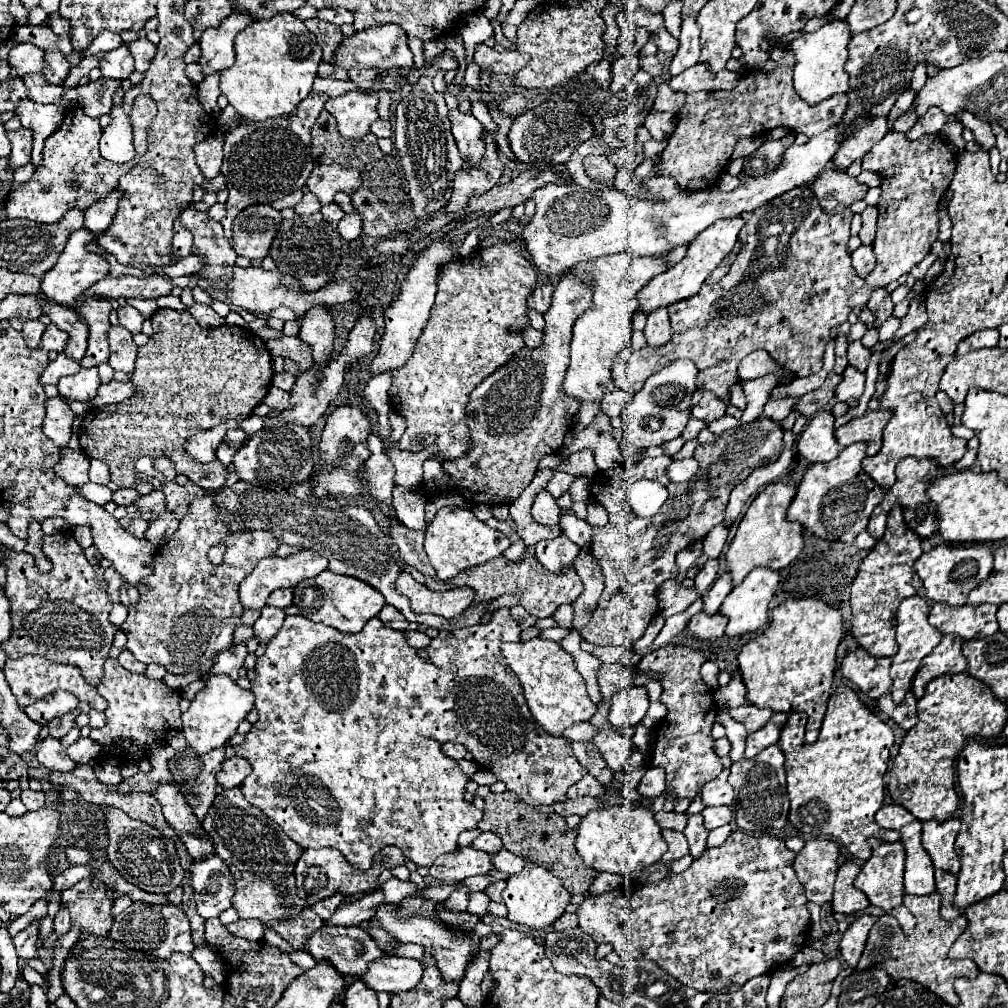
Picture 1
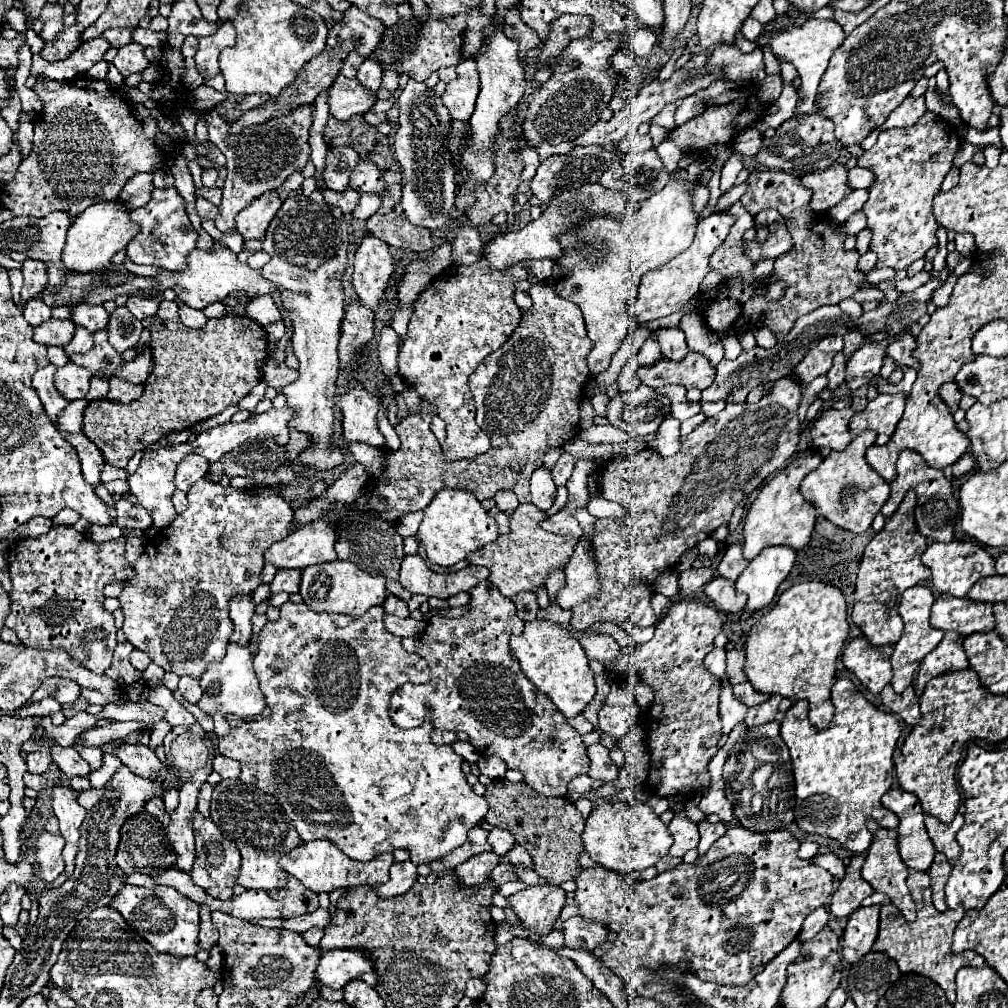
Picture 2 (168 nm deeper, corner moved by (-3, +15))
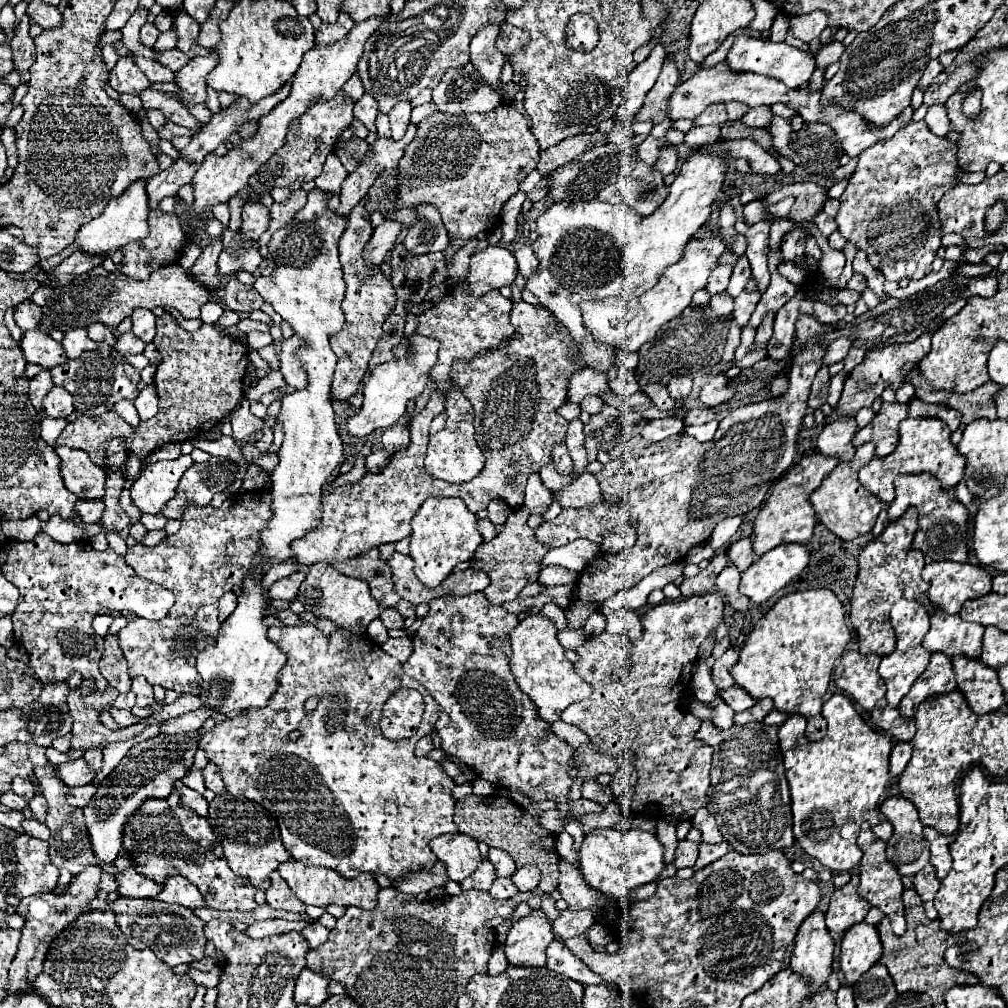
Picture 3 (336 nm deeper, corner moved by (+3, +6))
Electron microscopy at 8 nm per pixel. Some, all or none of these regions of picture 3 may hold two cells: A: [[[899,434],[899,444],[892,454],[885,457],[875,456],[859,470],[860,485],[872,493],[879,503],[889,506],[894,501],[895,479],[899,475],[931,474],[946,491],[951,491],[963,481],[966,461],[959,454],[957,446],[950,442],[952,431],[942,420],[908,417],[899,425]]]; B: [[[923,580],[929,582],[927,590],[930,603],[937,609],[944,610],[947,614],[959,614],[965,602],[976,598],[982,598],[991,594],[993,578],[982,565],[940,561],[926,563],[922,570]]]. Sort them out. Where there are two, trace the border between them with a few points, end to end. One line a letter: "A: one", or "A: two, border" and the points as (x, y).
A: one
B: one

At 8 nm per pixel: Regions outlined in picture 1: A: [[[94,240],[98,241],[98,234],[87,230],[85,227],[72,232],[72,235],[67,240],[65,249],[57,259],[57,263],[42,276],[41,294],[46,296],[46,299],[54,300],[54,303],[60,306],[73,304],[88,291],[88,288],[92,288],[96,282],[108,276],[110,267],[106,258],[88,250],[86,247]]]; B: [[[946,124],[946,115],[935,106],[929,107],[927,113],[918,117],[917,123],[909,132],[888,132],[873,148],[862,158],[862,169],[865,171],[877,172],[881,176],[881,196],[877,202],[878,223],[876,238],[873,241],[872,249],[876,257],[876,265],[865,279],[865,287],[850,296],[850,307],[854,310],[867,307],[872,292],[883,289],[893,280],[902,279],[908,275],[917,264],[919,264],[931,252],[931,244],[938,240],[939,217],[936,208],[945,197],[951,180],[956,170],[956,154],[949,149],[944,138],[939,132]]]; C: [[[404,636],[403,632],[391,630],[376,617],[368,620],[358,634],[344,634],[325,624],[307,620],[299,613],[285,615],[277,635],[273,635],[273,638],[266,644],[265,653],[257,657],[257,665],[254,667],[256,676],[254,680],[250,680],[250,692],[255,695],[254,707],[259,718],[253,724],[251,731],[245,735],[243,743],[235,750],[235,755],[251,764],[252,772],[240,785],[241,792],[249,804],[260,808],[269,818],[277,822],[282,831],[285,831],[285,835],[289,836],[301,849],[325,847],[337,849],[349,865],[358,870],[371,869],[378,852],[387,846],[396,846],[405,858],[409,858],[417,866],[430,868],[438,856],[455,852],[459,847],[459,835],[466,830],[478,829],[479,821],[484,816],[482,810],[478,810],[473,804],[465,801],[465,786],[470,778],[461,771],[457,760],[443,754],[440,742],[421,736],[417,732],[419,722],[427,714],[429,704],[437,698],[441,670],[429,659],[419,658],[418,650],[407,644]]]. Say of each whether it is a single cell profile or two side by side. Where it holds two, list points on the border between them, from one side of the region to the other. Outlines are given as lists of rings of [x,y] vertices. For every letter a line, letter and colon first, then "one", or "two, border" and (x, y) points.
A: one
B: two, border (906, 133), (905, 135), (912, 140), (925, 134), (938, 135)
C: one

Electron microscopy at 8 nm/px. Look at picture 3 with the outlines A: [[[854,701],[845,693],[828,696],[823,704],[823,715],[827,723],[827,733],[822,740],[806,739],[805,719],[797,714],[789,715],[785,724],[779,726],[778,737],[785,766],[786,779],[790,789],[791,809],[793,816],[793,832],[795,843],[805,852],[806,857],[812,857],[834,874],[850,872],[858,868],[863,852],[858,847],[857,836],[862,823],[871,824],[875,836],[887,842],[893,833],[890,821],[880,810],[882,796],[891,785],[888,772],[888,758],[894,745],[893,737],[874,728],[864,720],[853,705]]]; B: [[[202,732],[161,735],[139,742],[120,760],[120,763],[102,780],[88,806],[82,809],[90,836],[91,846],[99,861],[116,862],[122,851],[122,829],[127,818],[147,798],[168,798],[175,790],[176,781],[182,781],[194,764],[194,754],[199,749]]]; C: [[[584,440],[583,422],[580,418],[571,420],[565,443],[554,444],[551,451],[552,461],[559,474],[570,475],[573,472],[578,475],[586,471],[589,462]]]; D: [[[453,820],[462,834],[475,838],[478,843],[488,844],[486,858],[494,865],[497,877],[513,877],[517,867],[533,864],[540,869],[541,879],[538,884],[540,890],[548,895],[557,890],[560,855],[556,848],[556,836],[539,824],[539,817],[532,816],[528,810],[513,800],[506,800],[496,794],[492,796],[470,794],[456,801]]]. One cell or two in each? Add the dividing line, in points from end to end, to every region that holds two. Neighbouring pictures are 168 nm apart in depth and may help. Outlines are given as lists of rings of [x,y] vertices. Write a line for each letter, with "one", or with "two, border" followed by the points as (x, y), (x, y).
A: one
B: one
C: two, border (565, 443), (572, 460), (573, 471)
D: two, border (489, 847), (493, 846), (503, 849), (517, 866)

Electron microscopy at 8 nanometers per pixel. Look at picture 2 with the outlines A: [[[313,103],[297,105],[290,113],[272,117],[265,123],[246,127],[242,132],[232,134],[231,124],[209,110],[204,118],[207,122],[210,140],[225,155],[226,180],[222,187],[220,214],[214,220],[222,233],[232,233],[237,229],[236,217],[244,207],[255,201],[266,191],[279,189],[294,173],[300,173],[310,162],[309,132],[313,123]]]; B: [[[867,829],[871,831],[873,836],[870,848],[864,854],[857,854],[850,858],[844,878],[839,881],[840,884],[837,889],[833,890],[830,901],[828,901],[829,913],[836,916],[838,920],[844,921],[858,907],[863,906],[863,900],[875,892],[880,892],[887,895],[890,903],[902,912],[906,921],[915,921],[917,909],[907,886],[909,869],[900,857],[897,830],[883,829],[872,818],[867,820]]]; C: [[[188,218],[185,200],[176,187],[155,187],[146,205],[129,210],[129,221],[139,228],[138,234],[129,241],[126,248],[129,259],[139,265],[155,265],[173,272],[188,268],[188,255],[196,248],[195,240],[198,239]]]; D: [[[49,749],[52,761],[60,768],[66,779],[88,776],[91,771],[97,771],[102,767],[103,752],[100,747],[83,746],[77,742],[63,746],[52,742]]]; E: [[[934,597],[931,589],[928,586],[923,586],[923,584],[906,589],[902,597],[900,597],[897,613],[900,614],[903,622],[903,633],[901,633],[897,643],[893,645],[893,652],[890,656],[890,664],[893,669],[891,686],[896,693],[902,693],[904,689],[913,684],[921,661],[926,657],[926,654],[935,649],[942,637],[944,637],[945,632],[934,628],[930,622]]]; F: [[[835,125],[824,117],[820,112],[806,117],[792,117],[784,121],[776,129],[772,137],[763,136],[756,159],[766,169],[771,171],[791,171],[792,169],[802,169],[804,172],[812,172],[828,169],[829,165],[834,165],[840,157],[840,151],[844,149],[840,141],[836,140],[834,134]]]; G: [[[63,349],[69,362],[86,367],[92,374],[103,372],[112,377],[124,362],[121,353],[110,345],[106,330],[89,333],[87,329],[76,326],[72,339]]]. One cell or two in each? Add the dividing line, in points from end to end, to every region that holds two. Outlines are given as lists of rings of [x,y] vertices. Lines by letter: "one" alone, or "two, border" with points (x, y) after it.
A: one
B: two, border (864, 854), (860, 874), (875, 891)
C: one
D: two, border (72, 745), (87, 762), (90, 771)
E: one
F: one
G: two, border (93, 333), (92, 346), (86, 352), (75, 353), (69, 358)

